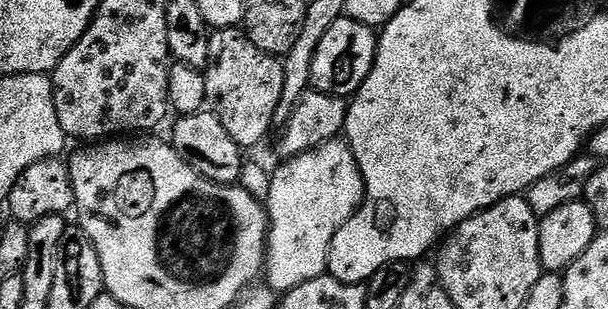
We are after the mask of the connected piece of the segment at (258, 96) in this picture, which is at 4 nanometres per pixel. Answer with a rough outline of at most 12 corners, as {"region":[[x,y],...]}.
{"region":[[212,30],[207,102],[240,149],[273,131],[282,62]]}

